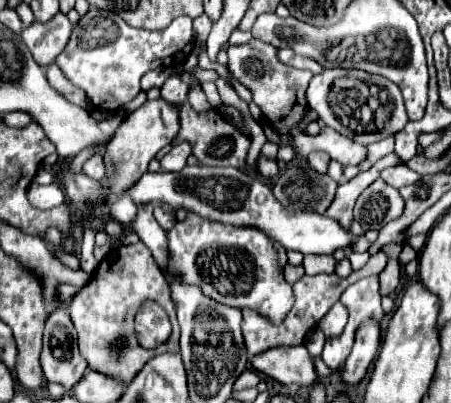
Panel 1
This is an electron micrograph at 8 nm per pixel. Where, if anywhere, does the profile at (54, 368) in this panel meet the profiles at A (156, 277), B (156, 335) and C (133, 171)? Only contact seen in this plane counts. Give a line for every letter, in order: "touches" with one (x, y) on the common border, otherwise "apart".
A: touches (77, 336)
B: apart
C: apart

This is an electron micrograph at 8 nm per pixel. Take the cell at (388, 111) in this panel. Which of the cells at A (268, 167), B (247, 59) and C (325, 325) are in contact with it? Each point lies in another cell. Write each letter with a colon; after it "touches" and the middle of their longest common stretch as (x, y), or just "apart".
A: apart
B: touches (305, 91)
C: apart

